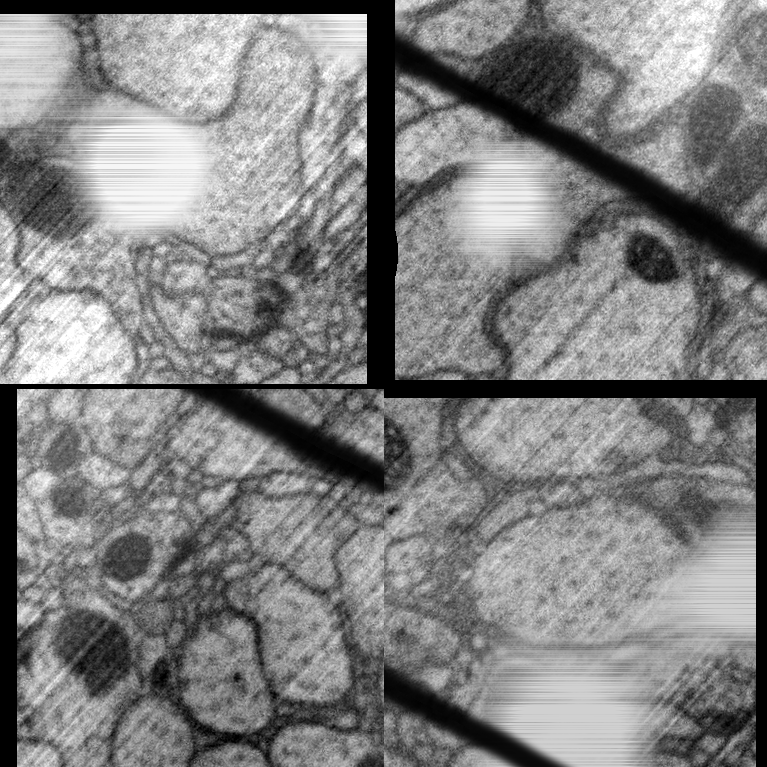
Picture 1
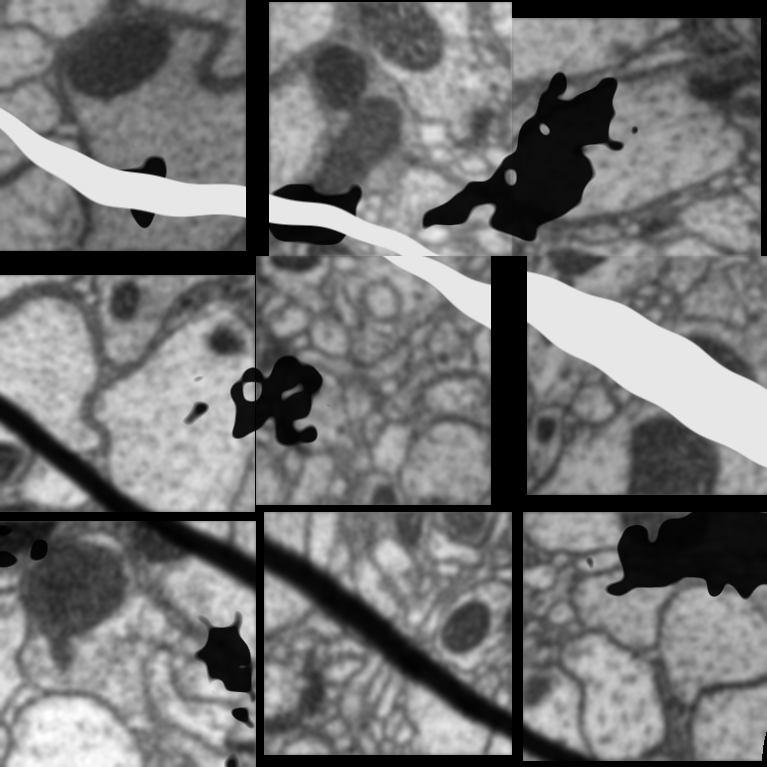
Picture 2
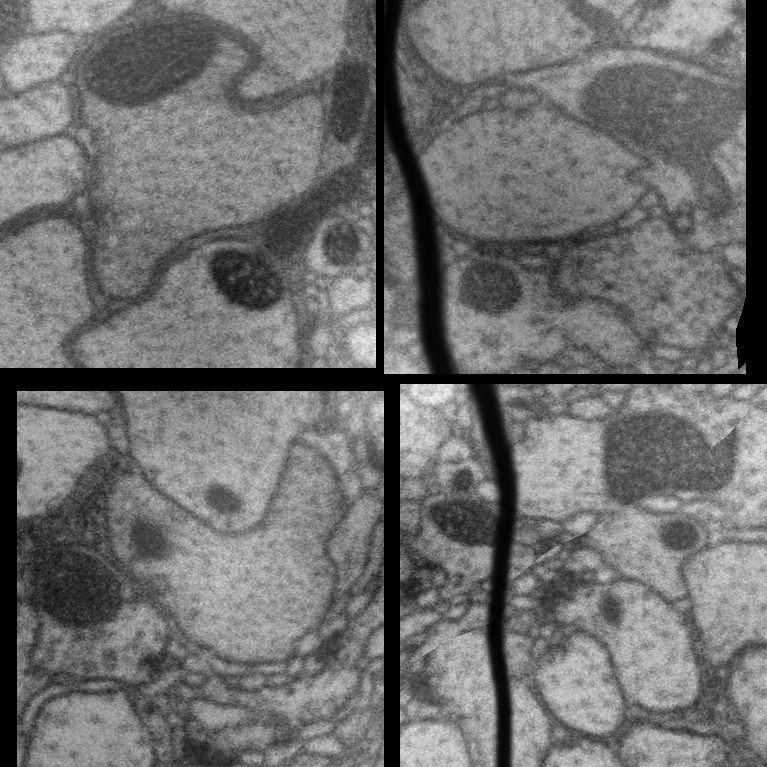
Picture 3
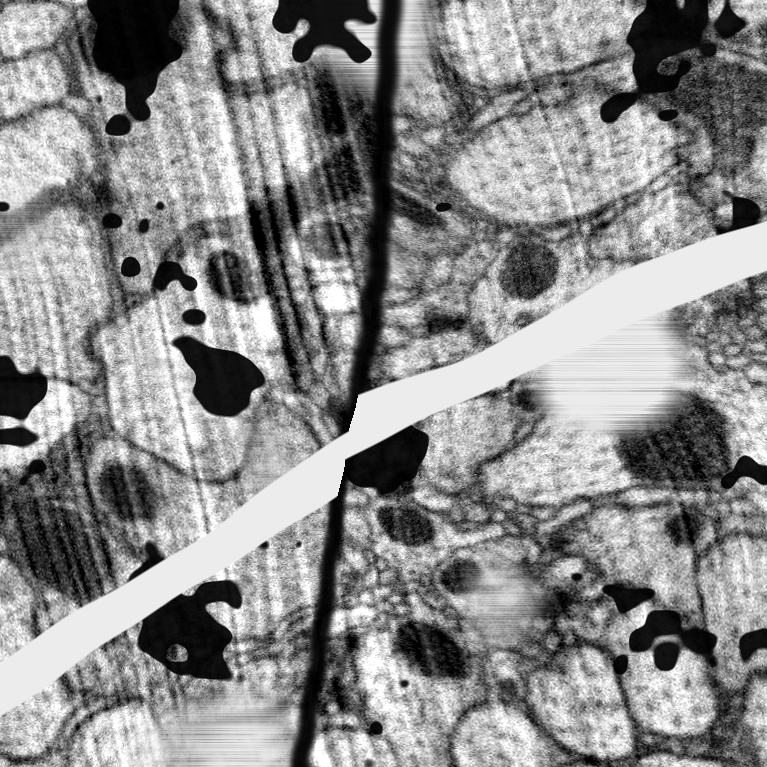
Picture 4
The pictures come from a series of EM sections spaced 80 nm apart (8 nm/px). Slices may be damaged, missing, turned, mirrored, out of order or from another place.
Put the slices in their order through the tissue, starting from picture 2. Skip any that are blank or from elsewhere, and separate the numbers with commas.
2, 1, 4, 3

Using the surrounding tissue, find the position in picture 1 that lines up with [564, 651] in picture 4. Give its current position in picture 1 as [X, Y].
[210, 628]

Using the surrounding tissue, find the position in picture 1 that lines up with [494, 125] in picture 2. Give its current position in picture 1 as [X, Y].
[461, 538]

